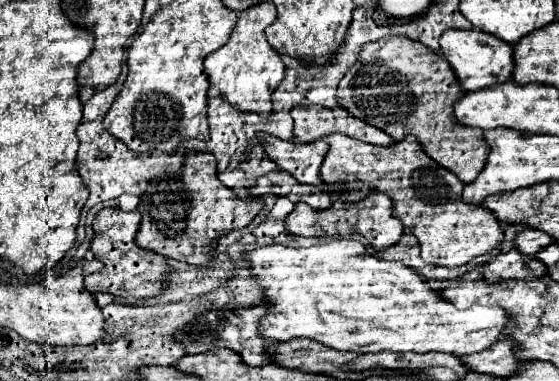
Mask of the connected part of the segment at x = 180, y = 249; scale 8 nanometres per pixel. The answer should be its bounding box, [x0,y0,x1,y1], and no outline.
[137,153,263,267]

